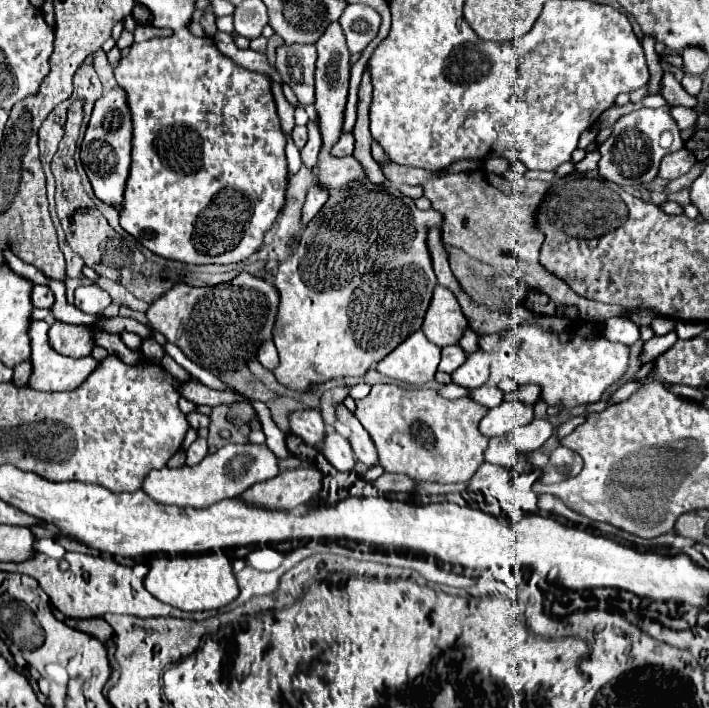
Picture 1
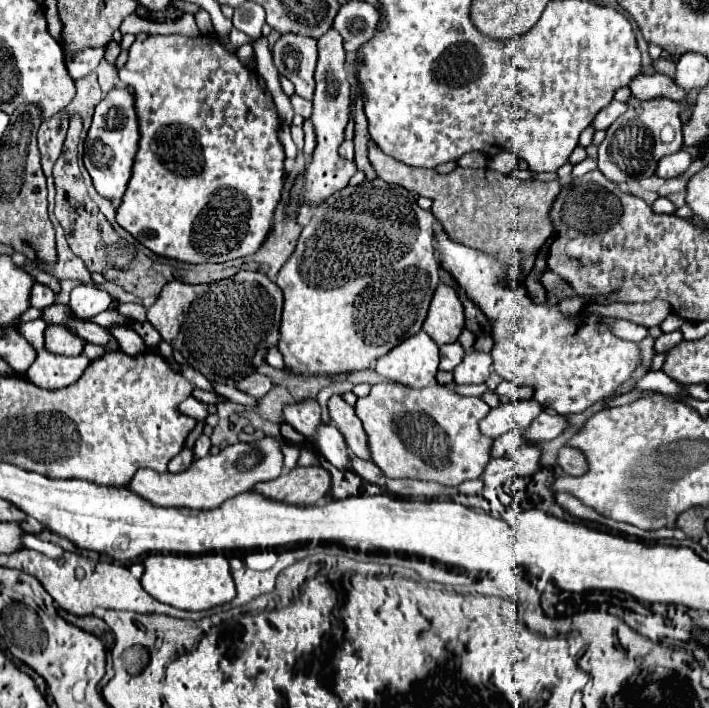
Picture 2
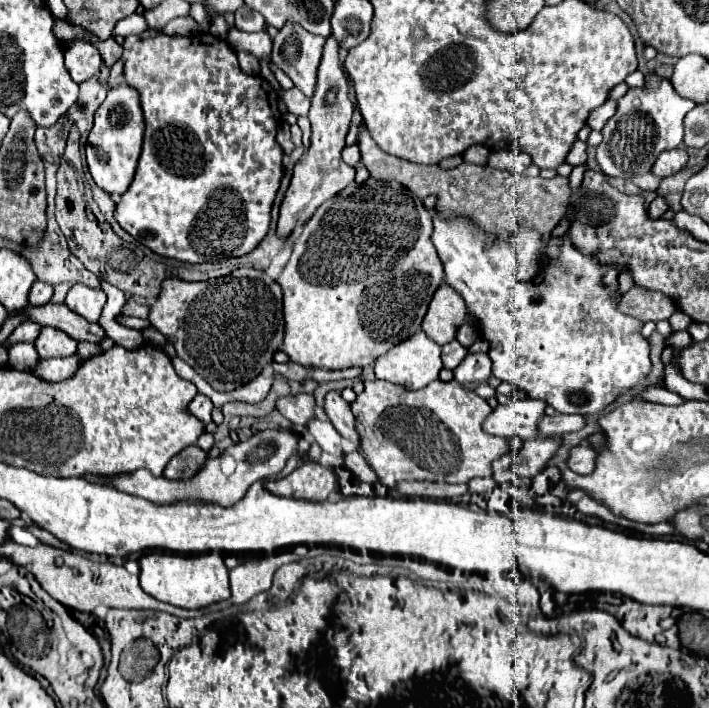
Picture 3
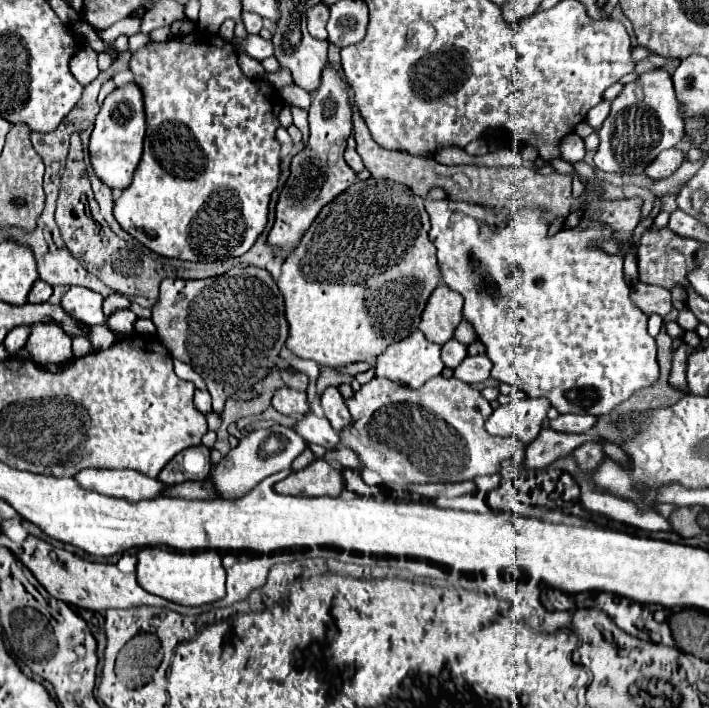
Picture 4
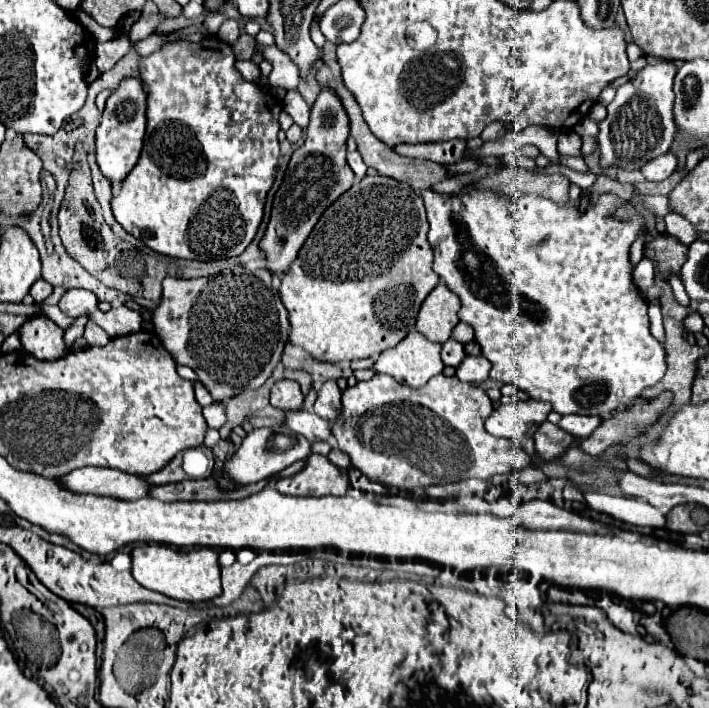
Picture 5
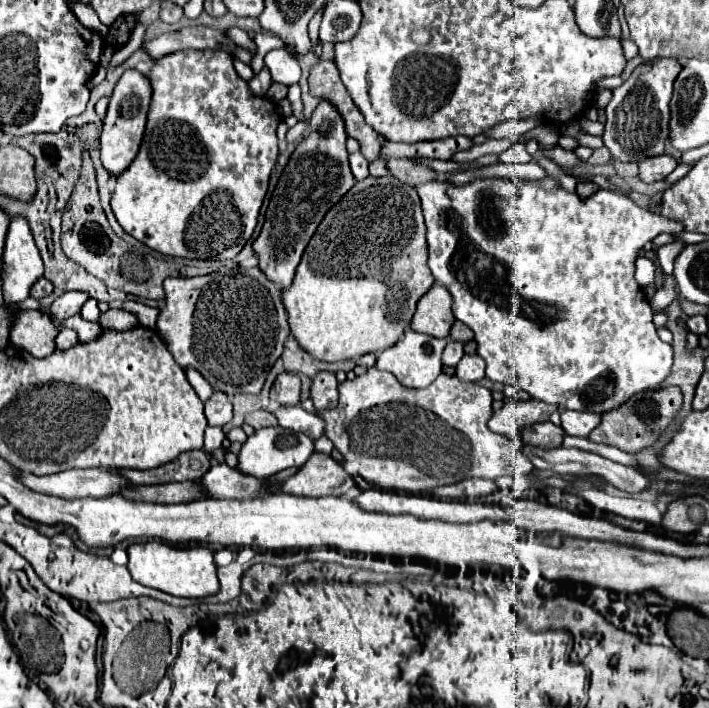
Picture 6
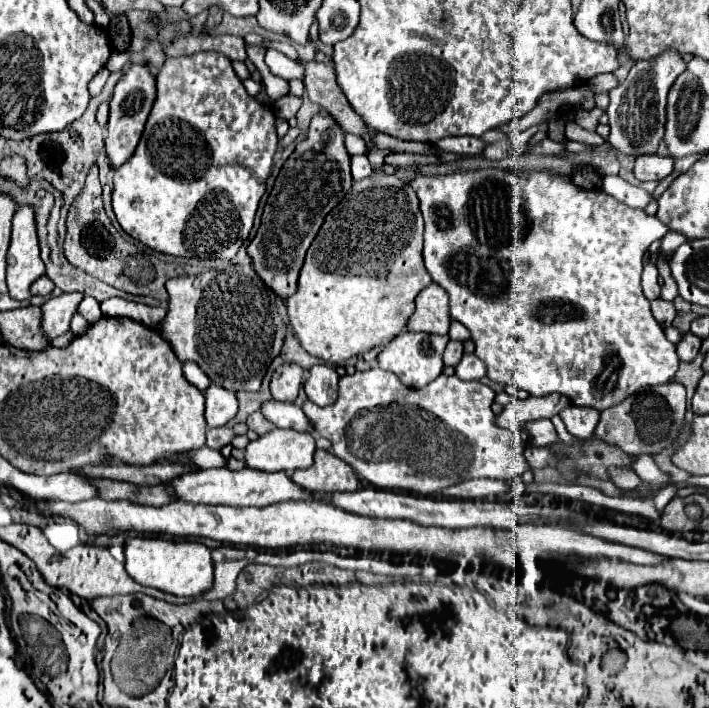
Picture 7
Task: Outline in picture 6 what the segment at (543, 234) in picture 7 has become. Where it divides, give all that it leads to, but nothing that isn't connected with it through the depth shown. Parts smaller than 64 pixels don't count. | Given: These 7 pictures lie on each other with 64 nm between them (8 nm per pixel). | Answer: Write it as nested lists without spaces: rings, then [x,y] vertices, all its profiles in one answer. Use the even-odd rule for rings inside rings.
[[[476,178],[468,184],[452,184],[446,180],[432,180],[416,186],[416,192],[422,200],[424,220],[426,220],[426,240],[428,240],[428,266],[432,270],[432,276],[438,284],[442,284],[452,294],[452,314],[456,320],[470,326],[474,332],[474,340],[478,344],[478,354],[486,362],[486,376],[494,382],[502,384],[514,384],[522,390],[526,390],[532,398],[558,404],[564,410],[588,410],[588,412],[608,412],[612,408],[618,408],[624,404],[630,396],[634,396],[640,390],[658,388],[668,374],[672,372],[674,364],[674,352],[672,346],[662,342],[656,326],[652,322],[652,308],[646,300],[640,284],[636,282],[636,258],[640,250],[652,242],[658,234],[676,234],[682,232],[682,224],[662,218],[654,212],[648,212],[640,206],[636,206],[630,198],[622,198],[618,194],[612,194],[608,190],[598,190],[588,198],[580,198],[576,192],[568,192],[562,186],[556,186],[554,190],[542,190],[540,184],[530,182],[530,204],[528,210],[520,208],[516,204],[518,200],[518,182],[510,178]]]

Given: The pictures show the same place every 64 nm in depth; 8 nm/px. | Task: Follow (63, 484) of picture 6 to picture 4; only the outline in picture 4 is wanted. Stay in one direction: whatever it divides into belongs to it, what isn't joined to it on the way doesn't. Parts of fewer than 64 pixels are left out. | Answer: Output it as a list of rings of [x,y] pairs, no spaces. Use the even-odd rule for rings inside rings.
[[[86,468],[80,470],[74,480],[86,488],[94,490],[98,494],[106,496],[118,496],[128,502],[138,502],[144,498],[156,498],[162,494],[164,484],[148,478],[134,470],[94,470]]]

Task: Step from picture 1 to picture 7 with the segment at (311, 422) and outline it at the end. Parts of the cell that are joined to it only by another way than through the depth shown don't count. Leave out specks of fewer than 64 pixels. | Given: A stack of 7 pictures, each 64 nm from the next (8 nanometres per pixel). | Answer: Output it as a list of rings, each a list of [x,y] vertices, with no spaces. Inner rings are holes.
[[[284,362],[280,368],[276,368],[270,380],[272,398],[278,402],[294,402],[298,396],[298,388],[302,384],[302,376],[302,366],[298,366],[296,362]]]

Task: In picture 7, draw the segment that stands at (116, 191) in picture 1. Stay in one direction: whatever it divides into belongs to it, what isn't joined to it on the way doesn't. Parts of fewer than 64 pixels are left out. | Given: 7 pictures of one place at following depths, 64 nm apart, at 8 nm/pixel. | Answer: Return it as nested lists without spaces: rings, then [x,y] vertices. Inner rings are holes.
[[[134,62],[134,64],[130,64],[130,68],[126,72],[128,74],[124,74],[118,80],[118,84],[114,88],[112,102],[110,102],[106,154],[108,154],[110,164],[114,168],[124,164],[134,154],[134,148],[136,148],[136,144],[138,144],[138,140],[142,136],[144,124],[148,120],[148,114],[150,114],[154,98],[156,98],[156,76],[148,70],[146,62]]]

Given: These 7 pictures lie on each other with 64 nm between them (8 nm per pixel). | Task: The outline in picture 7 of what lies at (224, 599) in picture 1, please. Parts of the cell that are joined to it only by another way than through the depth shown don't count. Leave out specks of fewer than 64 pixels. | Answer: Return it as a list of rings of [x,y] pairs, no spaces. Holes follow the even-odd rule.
[[[132,536],[126,538],[124,544],[126,554],[126,572],[142,586],[152,586],[174,596],[198,596],[210,590],[214,574],[212,574],[212,558],[210,550],[202,542],[172,542],[164,538],[146,538]]]

